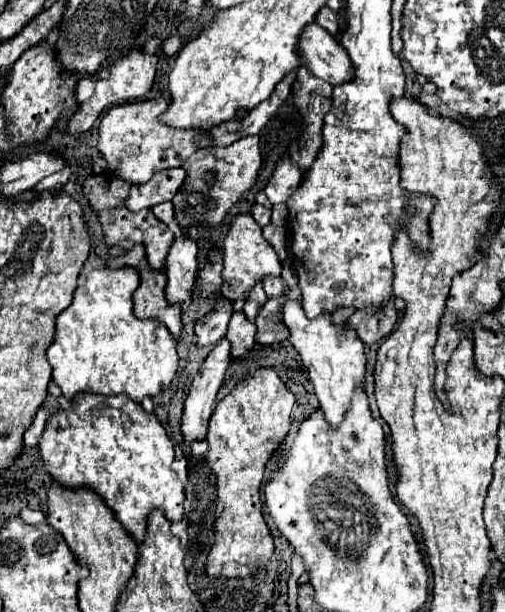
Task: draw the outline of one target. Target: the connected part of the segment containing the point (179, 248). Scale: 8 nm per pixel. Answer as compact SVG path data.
M176 239L174 249L170 249L170 257L166 259L166 299L170 305L174 303L190 303L192 289L196 283L198 269L198 245L192 239Z

